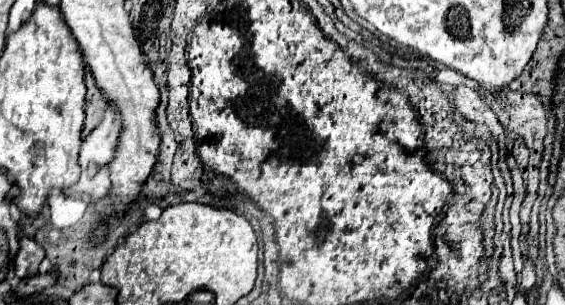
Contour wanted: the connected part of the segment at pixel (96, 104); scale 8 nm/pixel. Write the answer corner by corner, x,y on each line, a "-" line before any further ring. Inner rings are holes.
86,67
86,87
88,87
88,95
86,95
86,121
84,121
84,137
88,137
88,133
98,125
98,121
102,119
102,109
106,105
106,97
104,93
98,89
90,69

